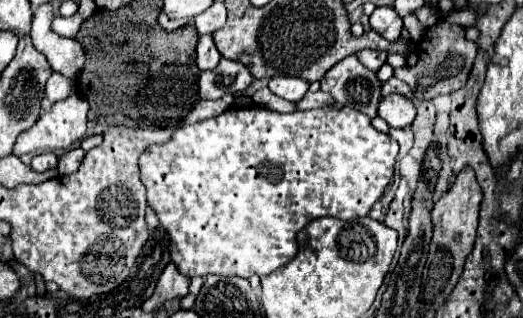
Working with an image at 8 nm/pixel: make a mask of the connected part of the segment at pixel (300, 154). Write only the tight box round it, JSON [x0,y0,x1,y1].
[139,106,399,278]

